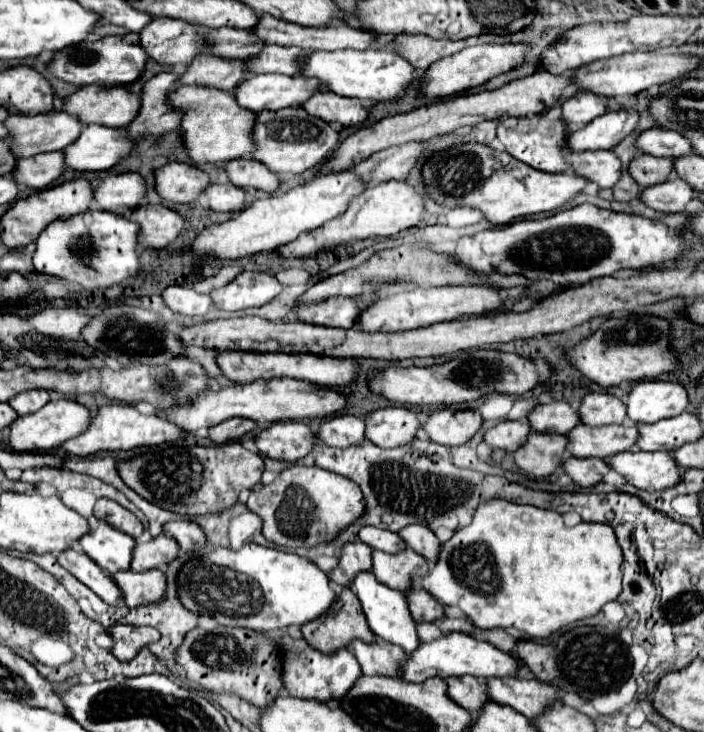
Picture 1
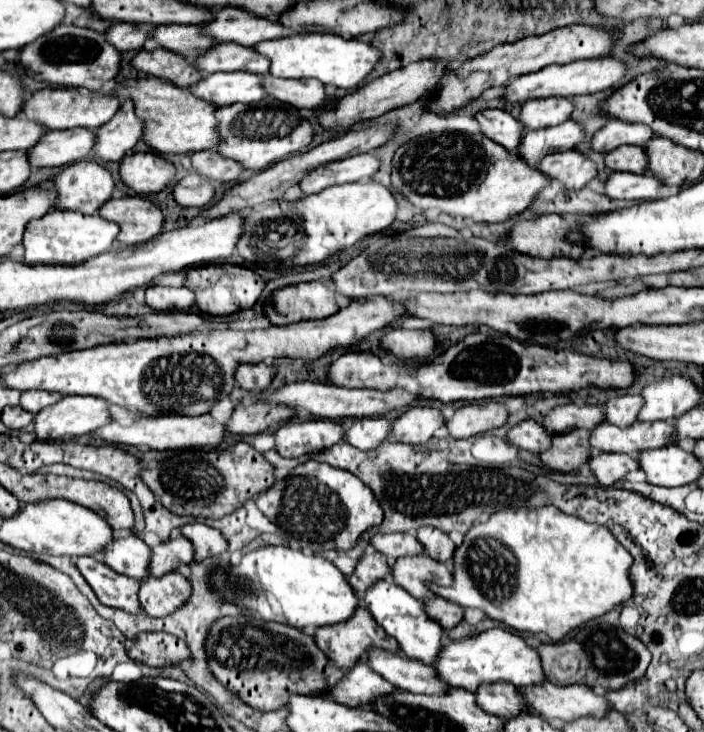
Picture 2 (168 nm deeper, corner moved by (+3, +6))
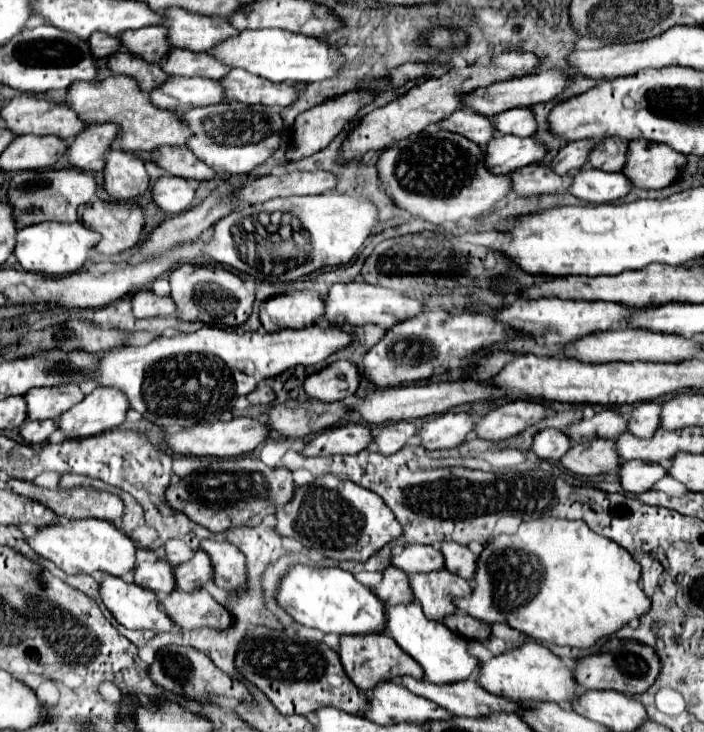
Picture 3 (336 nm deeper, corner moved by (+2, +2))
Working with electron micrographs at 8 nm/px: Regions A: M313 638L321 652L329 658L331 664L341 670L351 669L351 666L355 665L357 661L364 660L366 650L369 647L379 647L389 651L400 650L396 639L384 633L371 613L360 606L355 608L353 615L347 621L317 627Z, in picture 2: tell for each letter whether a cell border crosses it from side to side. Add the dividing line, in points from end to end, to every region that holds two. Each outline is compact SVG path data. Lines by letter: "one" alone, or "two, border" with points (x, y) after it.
A: one

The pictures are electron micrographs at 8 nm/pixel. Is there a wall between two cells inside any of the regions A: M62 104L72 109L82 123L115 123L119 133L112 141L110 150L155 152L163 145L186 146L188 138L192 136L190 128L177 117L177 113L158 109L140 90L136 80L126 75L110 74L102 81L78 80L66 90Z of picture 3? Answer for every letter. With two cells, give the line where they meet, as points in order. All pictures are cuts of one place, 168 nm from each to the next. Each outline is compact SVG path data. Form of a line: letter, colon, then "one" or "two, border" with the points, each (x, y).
A: one

